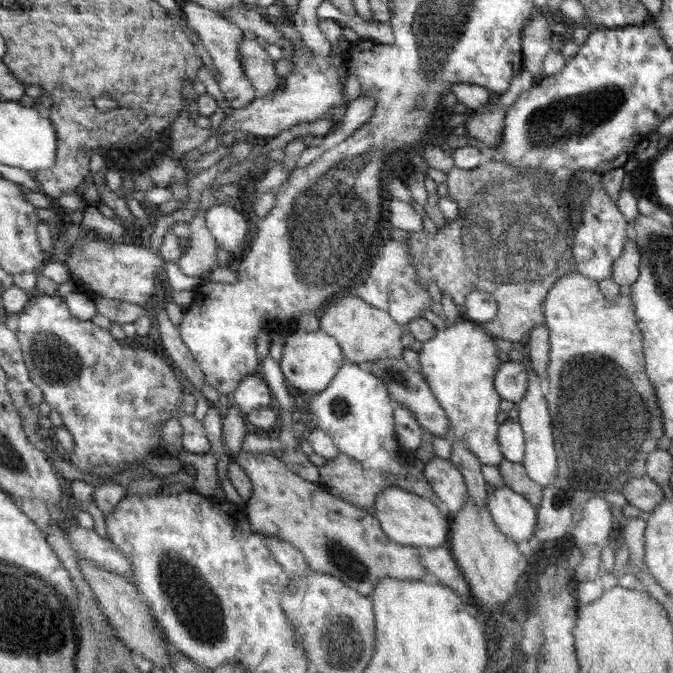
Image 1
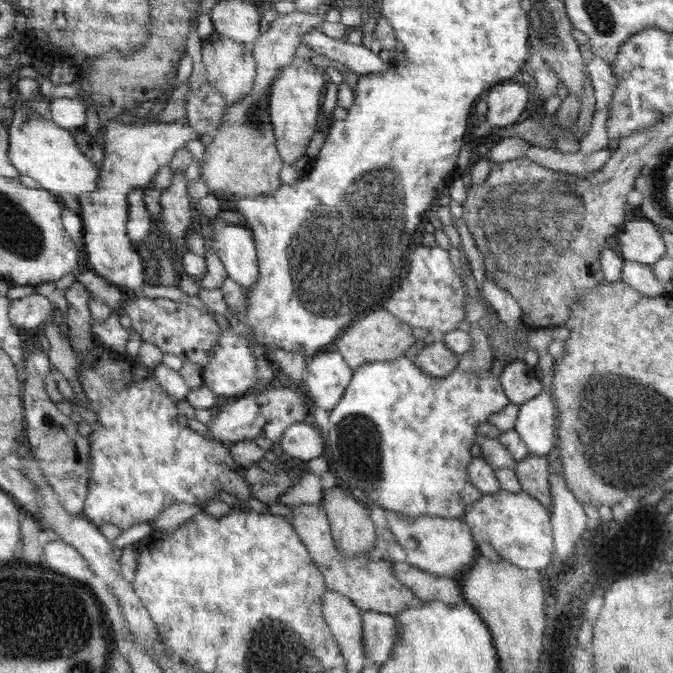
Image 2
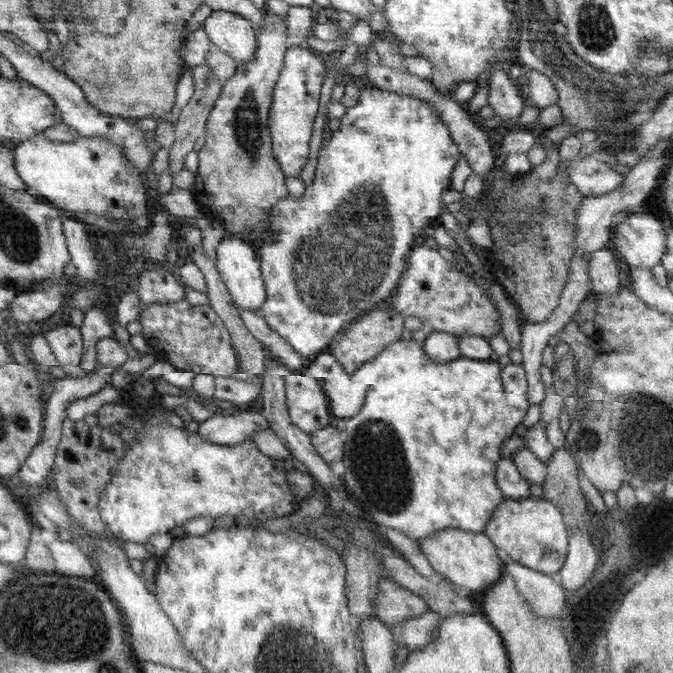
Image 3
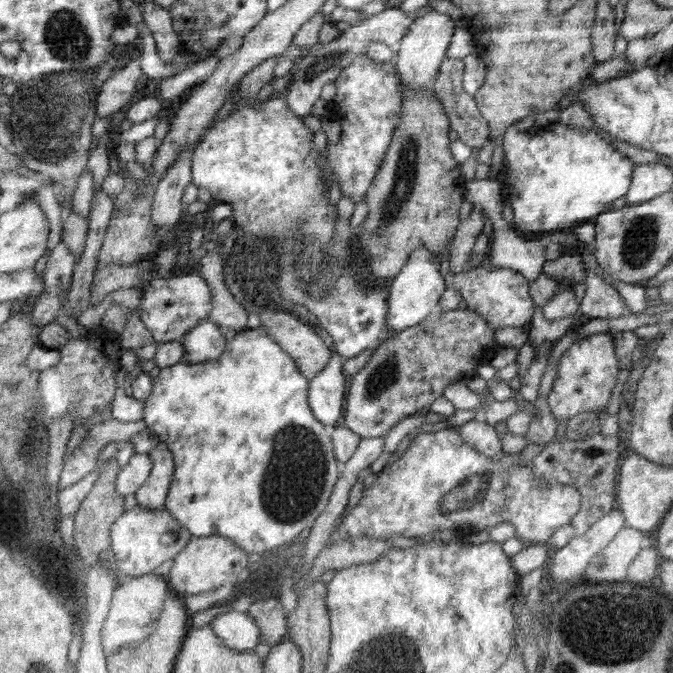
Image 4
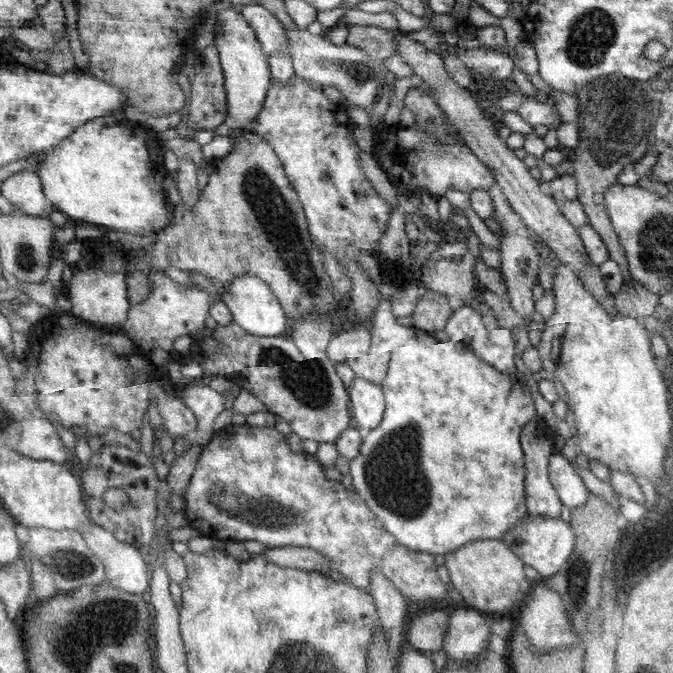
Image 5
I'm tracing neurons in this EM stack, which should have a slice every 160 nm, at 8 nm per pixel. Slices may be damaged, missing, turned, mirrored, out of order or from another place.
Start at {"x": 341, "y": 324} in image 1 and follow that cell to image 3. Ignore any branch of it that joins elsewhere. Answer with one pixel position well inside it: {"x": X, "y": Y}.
{"x": 363, "y": 341}

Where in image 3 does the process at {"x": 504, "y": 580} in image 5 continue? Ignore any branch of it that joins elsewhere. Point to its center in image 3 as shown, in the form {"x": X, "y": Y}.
{"x": 470, "y": 560}

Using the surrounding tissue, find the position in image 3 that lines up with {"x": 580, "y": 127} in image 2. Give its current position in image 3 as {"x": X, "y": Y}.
{"x": 570, "y": 126}

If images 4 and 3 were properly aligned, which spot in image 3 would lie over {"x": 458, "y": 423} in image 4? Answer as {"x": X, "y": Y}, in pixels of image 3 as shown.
{"x": 224, "y": 424}

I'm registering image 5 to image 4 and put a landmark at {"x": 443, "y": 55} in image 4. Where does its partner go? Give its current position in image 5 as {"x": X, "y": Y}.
{"x": 218, "y": 56}

